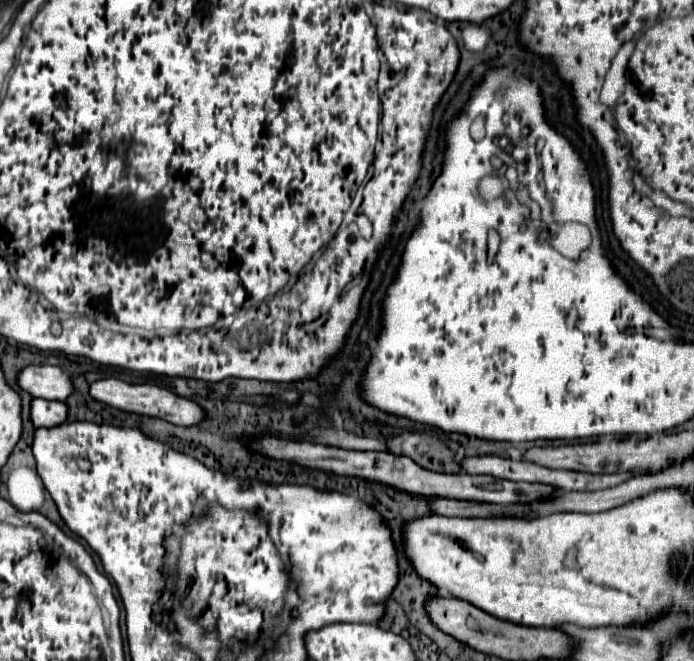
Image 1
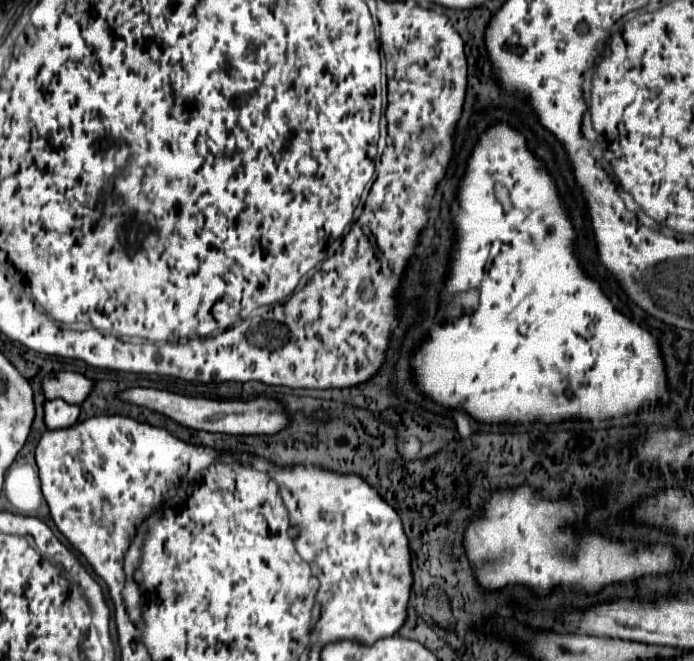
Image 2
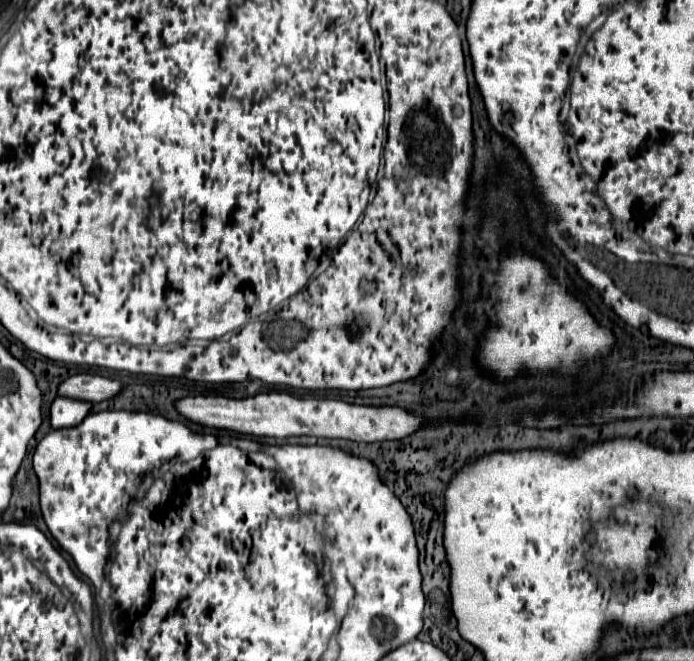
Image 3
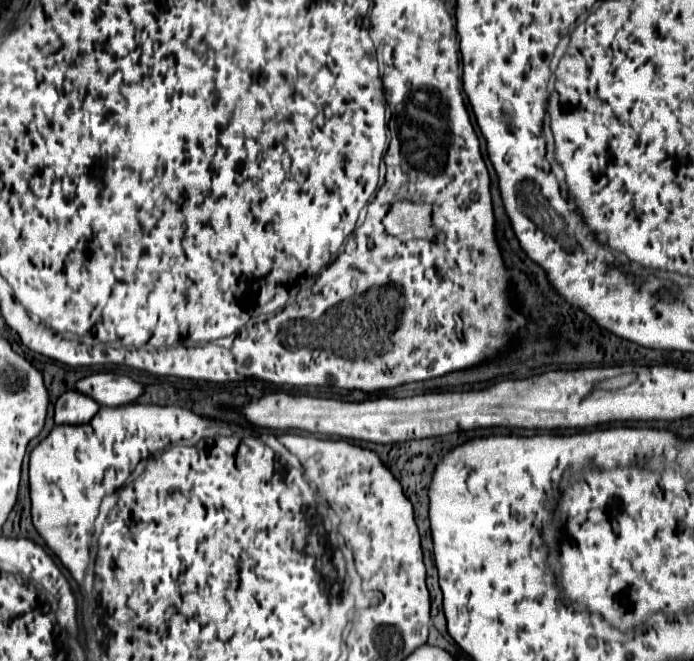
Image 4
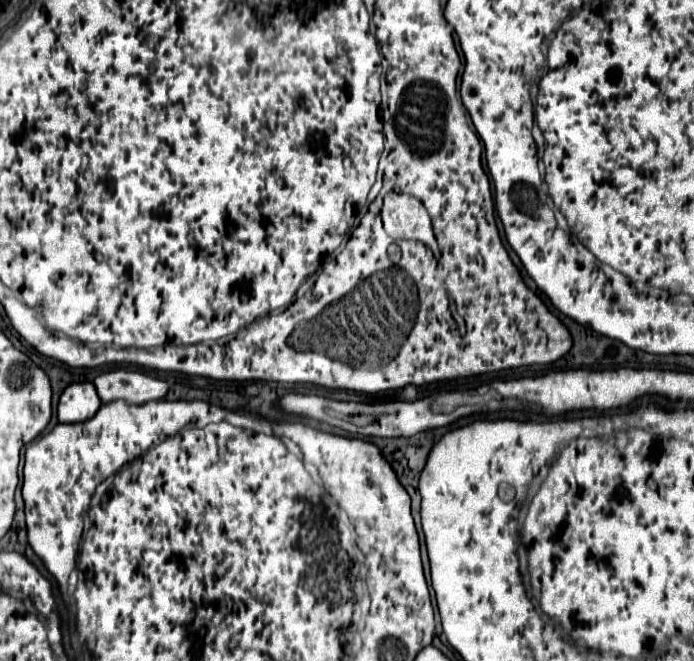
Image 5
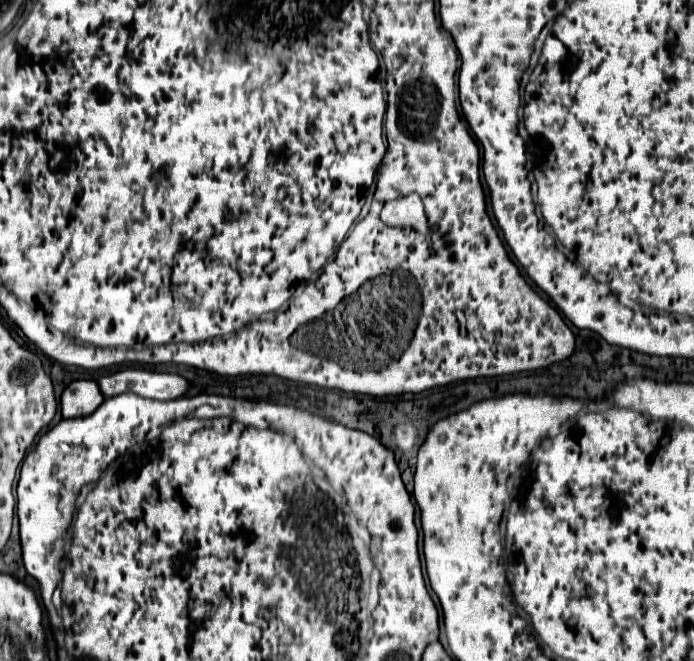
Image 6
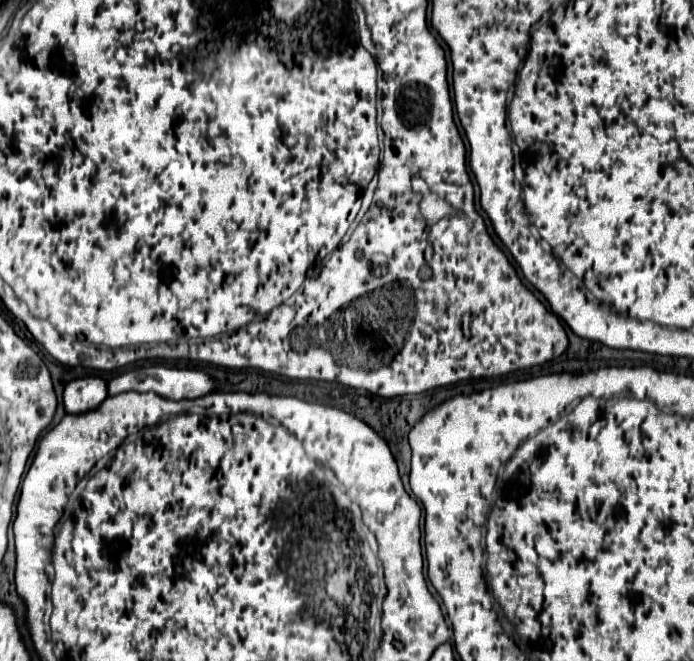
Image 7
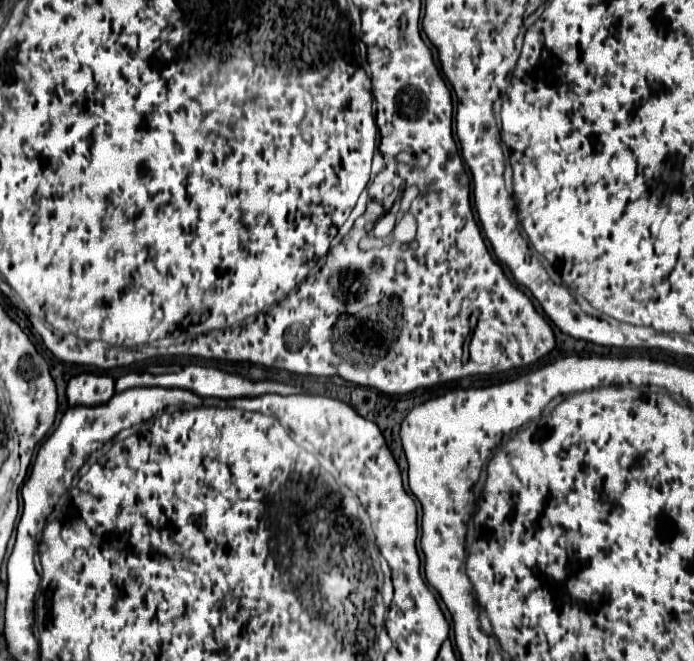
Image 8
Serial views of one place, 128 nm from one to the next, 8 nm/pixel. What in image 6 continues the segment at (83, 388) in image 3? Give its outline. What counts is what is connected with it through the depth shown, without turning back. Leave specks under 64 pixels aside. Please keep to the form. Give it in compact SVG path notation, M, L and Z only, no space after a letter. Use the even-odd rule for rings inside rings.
M126 368L98 380L104 396L118 396L134 392L154 400L174 400L188 392L190 382L178 374L154 372L144 368Z

